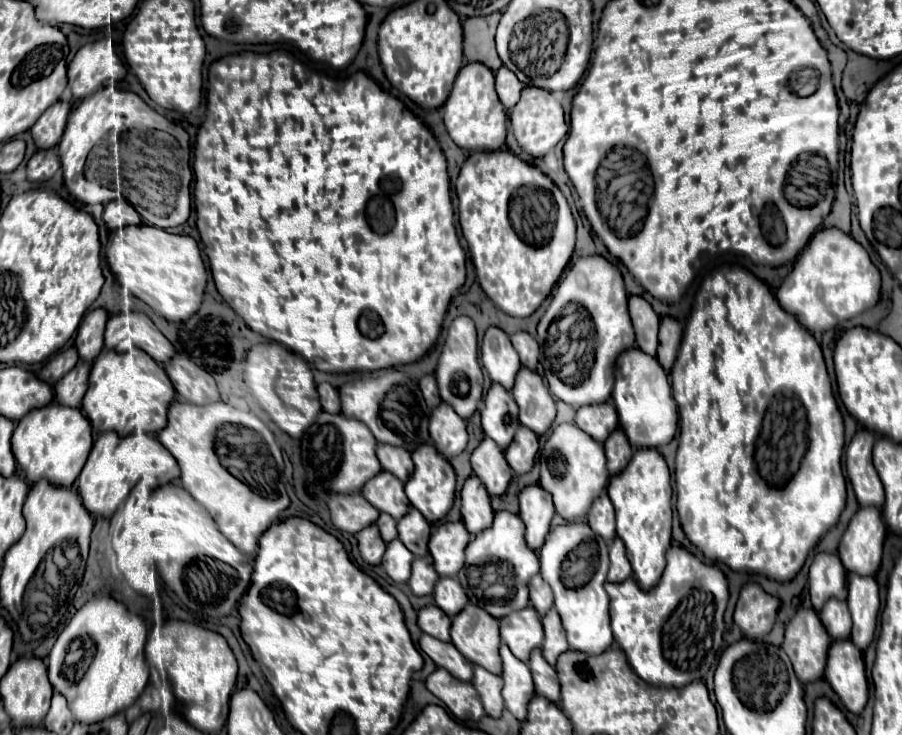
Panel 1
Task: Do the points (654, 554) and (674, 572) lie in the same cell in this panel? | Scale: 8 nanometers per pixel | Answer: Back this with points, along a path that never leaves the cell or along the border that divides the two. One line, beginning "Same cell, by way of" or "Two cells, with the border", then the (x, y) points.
Two cells, with the border (632, 578), (637, 580), (639, 587), (643, 591), (650, 591), (653, 587), (656, 587), (665, 572), (665, 567), (667, 566), (666, 554), (673, 543)

